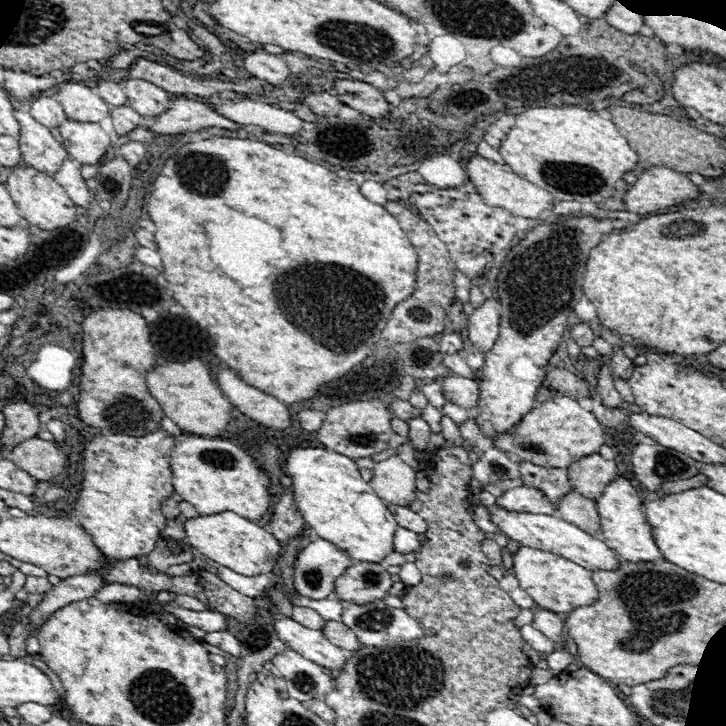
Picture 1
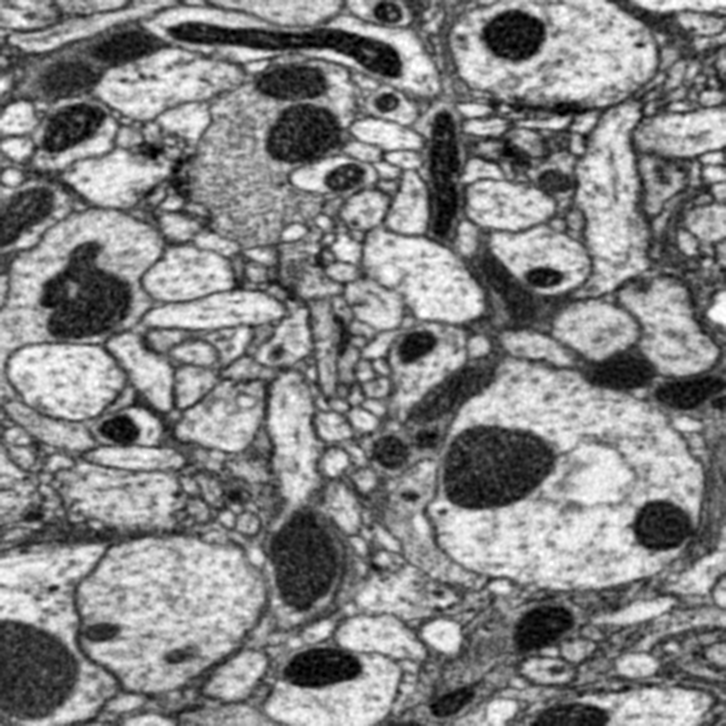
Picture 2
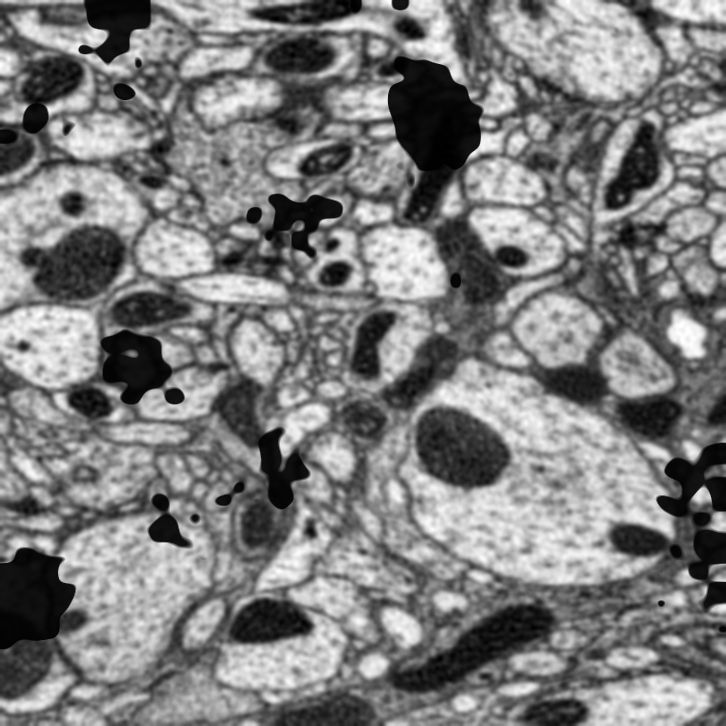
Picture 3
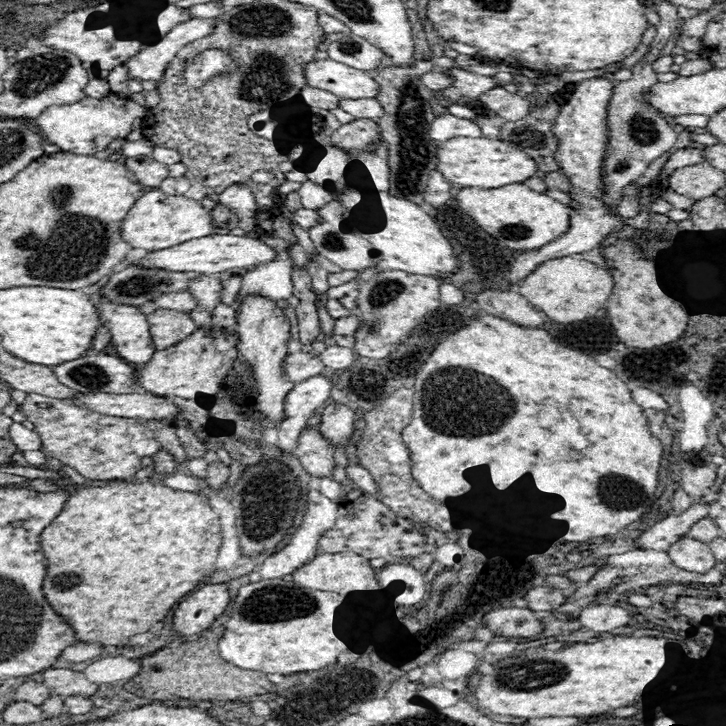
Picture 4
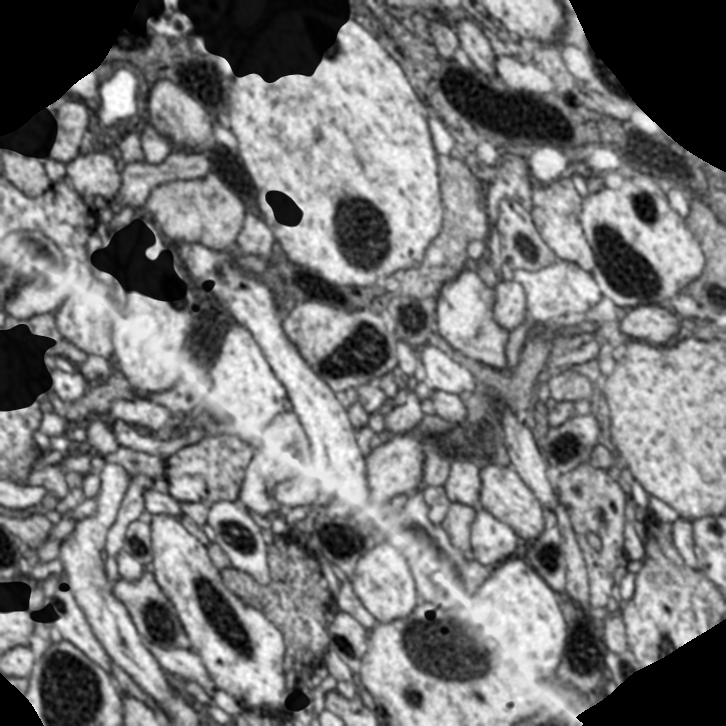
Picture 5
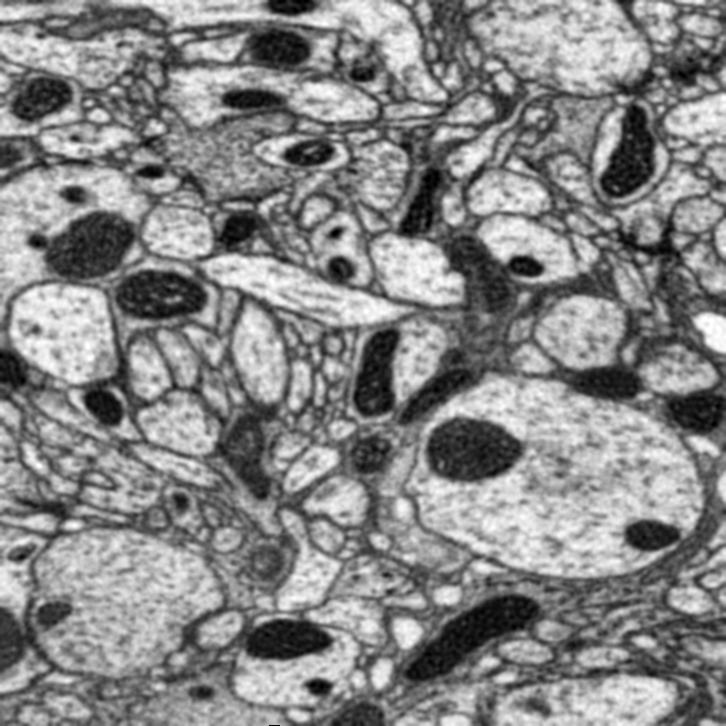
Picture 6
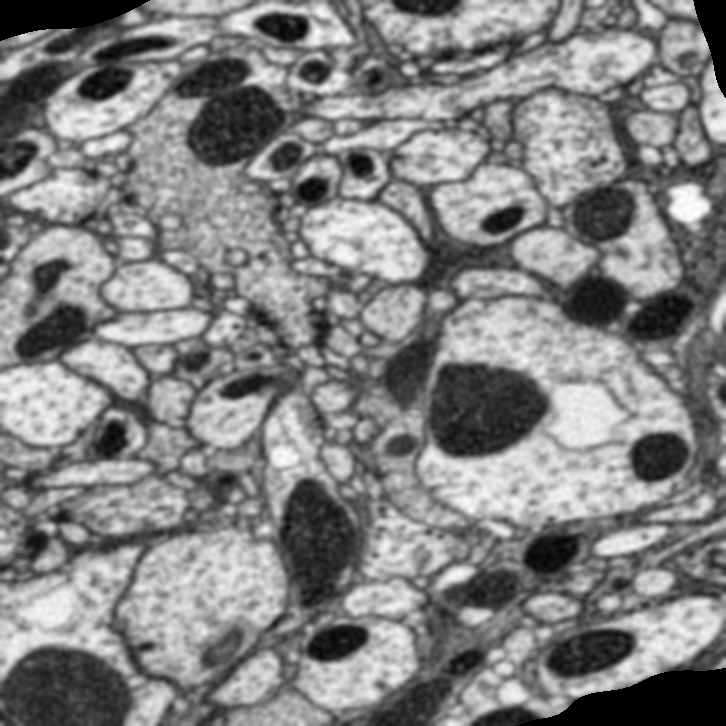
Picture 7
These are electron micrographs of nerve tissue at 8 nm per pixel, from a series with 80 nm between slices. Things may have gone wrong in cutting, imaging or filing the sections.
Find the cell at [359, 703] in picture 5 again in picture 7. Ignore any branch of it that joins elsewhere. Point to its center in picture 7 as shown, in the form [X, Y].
[71, 196]

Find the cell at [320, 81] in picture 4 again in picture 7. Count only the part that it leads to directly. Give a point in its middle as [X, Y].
[592, 63]

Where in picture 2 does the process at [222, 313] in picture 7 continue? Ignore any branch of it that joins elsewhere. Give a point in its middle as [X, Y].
[233, 343]

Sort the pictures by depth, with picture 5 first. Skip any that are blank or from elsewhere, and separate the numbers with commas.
5, 6, 3, 4, 2, 1, 7

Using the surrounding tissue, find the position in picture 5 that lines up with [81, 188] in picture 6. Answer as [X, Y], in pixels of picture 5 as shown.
[401, 695]

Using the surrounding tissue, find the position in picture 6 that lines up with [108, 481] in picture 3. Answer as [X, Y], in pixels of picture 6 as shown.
[115, 489]

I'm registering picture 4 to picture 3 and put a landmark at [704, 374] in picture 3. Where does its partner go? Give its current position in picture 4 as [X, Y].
[717, 326]

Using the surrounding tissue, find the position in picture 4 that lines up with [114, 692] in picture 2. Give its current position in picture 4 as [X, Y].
[80, 636]

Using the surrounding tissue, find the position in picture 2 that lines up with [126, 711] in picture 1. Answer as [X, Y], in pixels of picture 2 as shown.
[541, 9]

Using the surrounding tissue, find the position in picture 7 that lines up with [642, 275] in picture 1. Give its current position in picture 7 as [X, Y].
[230, 596]

